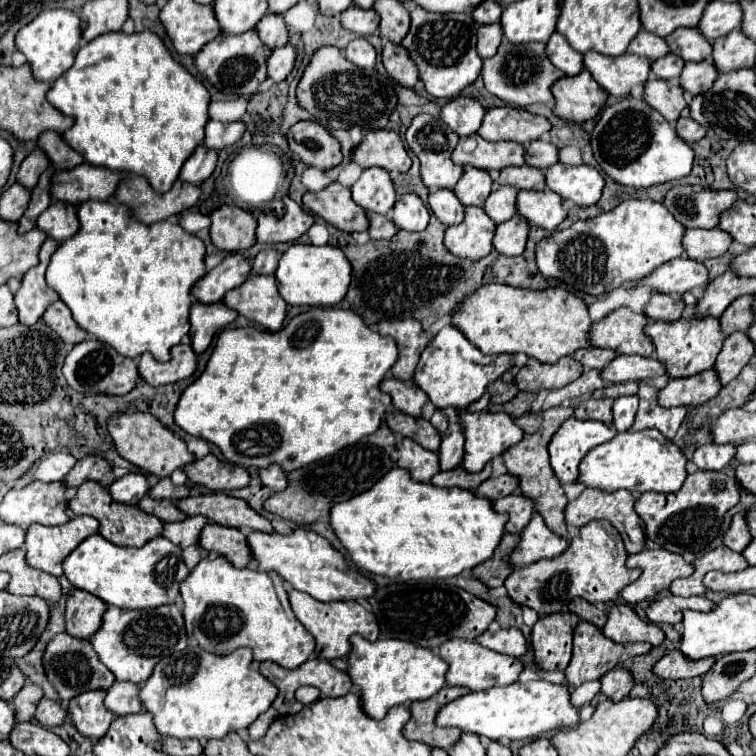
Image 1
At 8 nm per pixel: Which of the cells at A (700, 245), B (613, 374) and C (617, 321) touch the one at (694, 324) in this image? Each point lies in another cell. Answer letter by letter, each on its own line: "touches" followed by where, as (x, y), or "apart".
A: apart
B: touches (661, 364)
C: touches (649, 338)

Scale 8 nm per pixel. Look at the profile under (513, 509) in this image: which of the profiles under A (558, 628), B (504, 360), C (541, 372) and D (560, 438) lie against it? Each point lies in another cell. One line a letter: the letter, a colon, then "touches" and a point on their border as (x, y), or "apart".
A: apart
B: apart
C: apart
D: apart

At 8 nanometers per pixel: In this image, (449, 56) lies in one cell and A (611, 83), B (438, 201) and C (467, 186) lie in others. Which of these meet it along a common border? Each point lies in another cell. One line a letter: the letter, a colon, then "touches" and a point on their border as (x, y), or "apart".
A: apart
B: apart
C: apart

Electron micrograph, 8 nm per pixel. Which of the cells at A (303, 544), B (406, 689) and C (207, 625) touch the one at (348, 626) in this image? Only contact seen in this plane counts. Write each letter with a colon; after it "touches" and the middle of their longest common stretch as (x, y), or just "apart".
A: touches (324, 601)
B: touches (362, 637)
C: touches (300, 621)

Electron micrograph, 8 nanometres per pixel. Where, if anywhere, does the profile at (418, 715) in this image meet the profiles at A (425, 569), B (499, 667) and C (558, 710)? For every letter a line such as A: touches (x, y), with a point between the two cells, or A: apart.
A: apart
B: touches (459, 686)
C: touches (445, 705)

